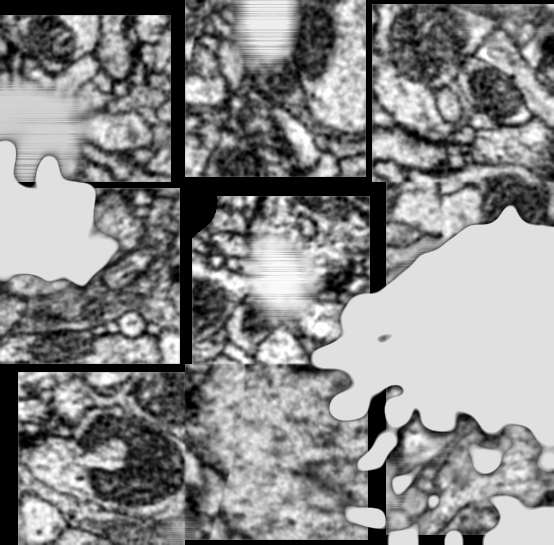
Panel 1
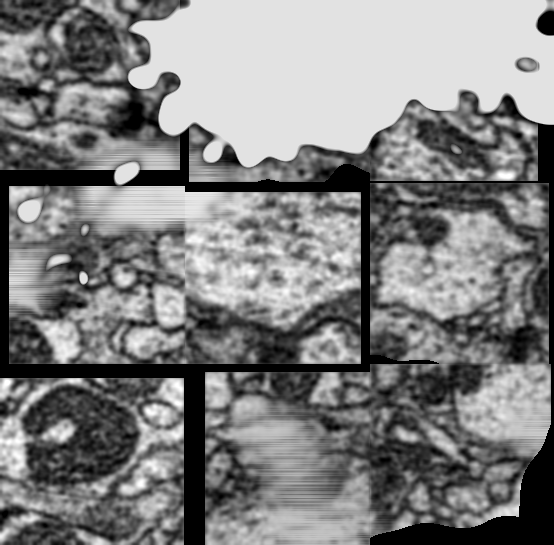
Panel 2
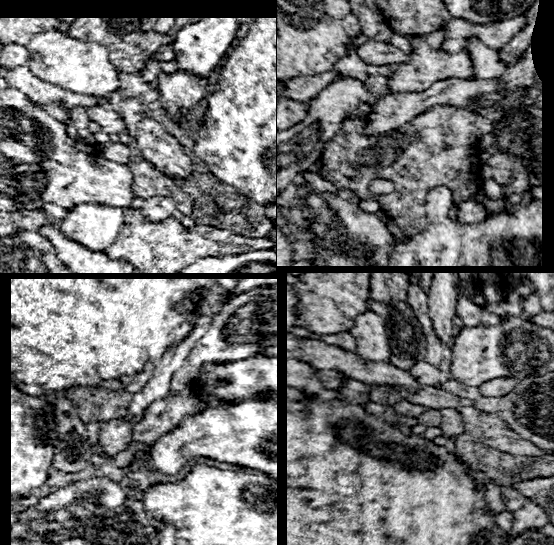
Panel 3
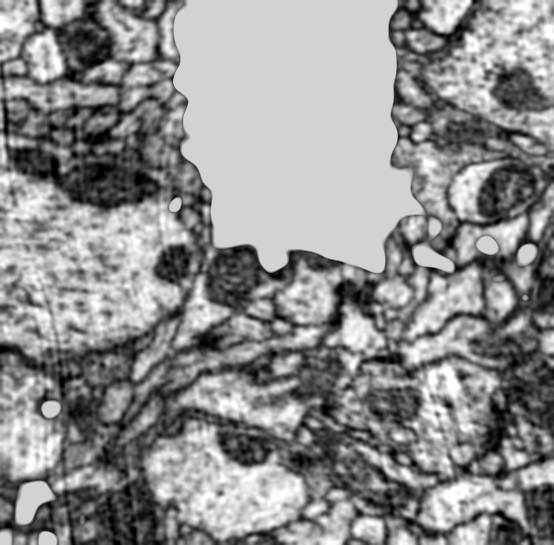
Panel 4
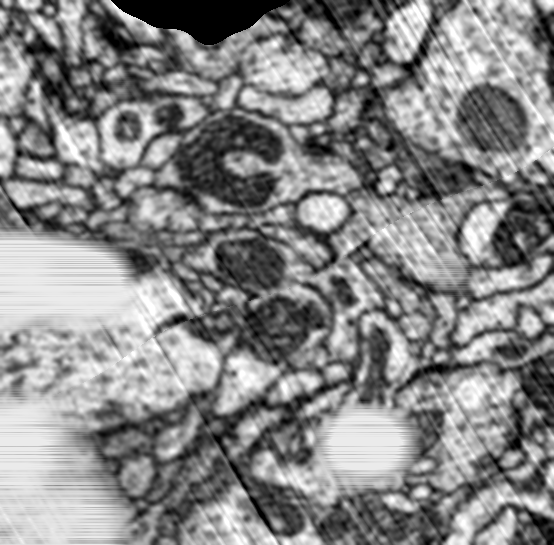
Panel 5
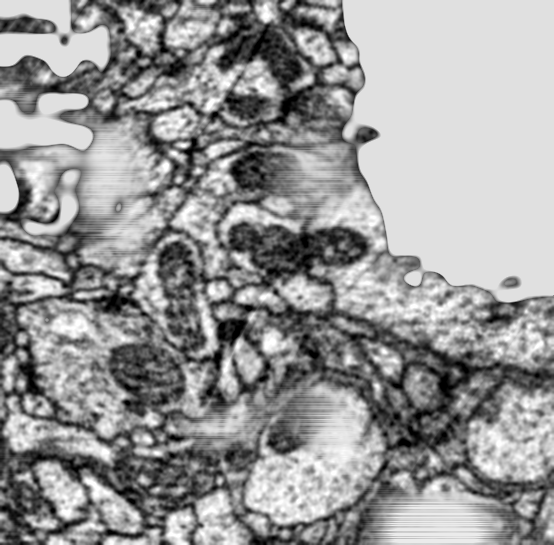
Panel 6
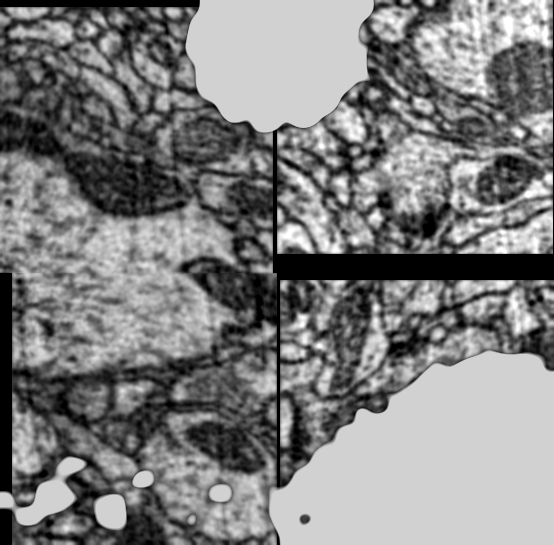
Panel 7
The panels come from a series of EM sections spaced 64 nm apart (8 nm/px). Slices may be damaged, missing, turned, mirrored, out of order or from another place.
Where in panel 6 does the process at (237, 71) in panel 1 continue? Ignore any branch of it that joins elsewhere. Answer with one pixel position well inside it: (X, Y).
(420, 385)

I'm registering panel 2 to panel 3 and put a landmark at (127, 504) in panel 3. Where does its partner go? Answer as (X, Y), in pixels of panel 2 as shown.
(374, 434)

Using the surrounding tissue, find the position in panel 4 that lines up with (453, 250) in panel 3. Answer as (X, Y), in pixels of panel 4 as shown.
(482, 496)

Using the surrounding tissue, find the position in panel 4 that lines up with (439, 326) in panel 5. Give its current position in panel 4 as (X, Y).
(413, 301)

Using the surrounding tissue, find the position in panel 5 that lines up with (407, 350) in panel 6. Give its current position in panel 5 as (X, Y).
(144, 437)

